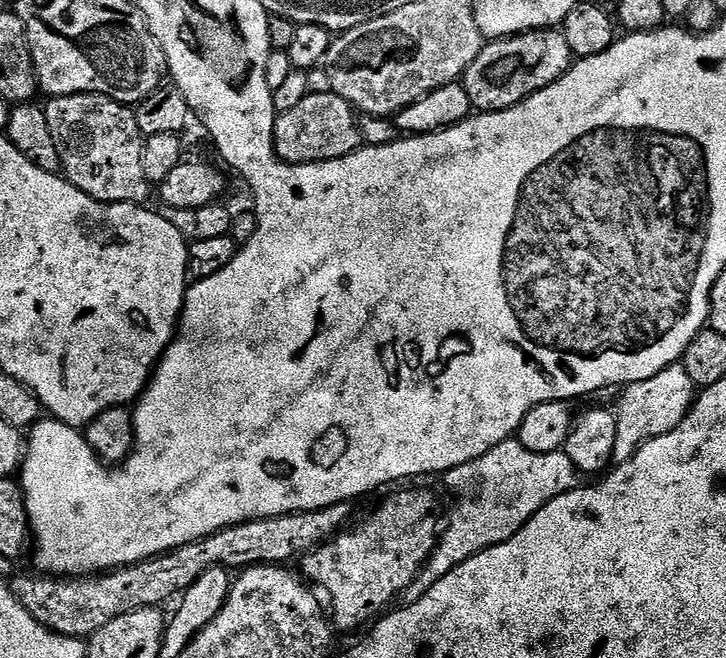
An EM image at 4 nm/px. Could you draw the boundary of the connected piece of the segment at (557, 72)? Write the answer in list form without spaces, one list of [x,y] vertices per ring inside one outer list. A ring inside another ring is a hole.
[[[541,28],[535,32],[489,39],[478,58],[474,58],[464,71],[462,83],[477,113],[504,112],[561,80],[573,63],[570,42],[566,42],[563,31]]]

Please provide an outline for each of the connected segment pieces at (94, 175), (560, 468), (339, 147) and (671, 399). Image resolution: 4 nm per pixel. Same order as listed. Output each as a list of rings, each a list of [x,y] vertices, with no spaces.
[[[83,92],[82,94],[74,94],[73,96],[53,96],[43,105],[46,114],[46,123],[50,126],[50,134],[54,134],[54,146],[58,146],[58,154],[60,155],[60,166],[63,175],[78,190],[82,190],[90,198],[100,200],[103,204],[138,204],[143,205],[144,200],[150,191],[150,185],[146,178],[146,170],[142,170],[142,150],[144,149],[144,141],[146,139],[143,132],[138,126],[138,118],[135,111],[129,105],[119,104],[114,98],[109,96],[100,96],[96,92]]]
[[[516,438],[502,441],[498,446],[494,446],[494,450],[486,450],[486,454],[482,454],[482,458],[474,458],[474,462],[454,466],[449,472],[443,473],[442,480],[450,491],[465,492],[468,496],[462,497],[457,502],[452,517],[446,520],[446,527],[439,533],[436,551],[416,575],[413,584],[404,591],[403,599],[411,602],[422,598],[430,590],[430,586],[434,586],[434,582],[446,578],[450,570],[462,566],[462,562],[474,558],[474,554],[514,538],[514,534],[518,534],[518,530],[522,530],[522,526],[526,526],[526,522],[530,522],[530,518],[534,518],[534,514],[538,514],[538,510],[542,510],[546,502],[577,487],[578,480],[576,479],[578,479],[578,473],[574,462],[570,462],[565,452],[561,450],[550,454],[534,454],[534,450],[526,450],[526,446],[522,446]]]
[[[309,91],[292,110],[277,115],[274,126],[274,146],[281,160],[287,164],[317,164],[327,160],[341,160],[346,154],[362,147],[358,113],[337,92]]]
[[[680,362],[654,374],[654,378],[627,385],[623,392],[624,397],[614,404],[618,426],[615,459],[620,462],[630,459],[647,440],[653,440],[662,434],[670,434],[670,430],[677,428],[692,409],[698,395],[696,384]]]

